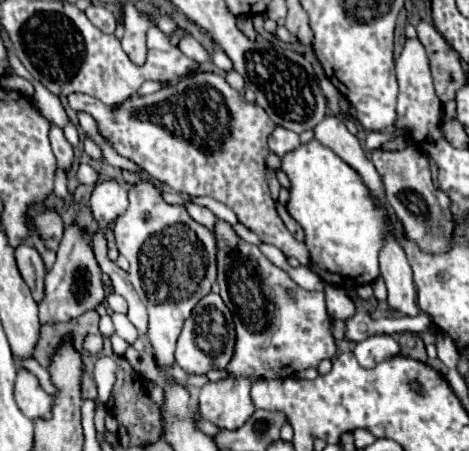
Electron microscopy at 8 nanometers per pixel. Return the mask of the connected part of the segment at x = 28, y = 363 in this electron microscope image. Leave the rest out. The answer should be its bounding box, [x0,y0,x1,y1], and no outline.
[16,357,54,395]

